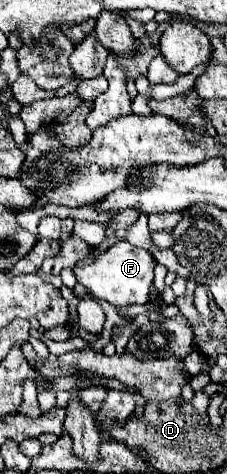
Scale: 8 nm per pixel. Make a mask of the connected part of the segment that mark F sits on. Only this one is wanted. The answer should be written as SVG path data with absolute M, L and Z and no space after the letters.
M116 242L108 250L100 252L92 264L74 268L76 280L92 294L94 298L106 300L112 306L130 306L148 302L148 292L154 282L154 258L148 250L132 246L130 242Z

